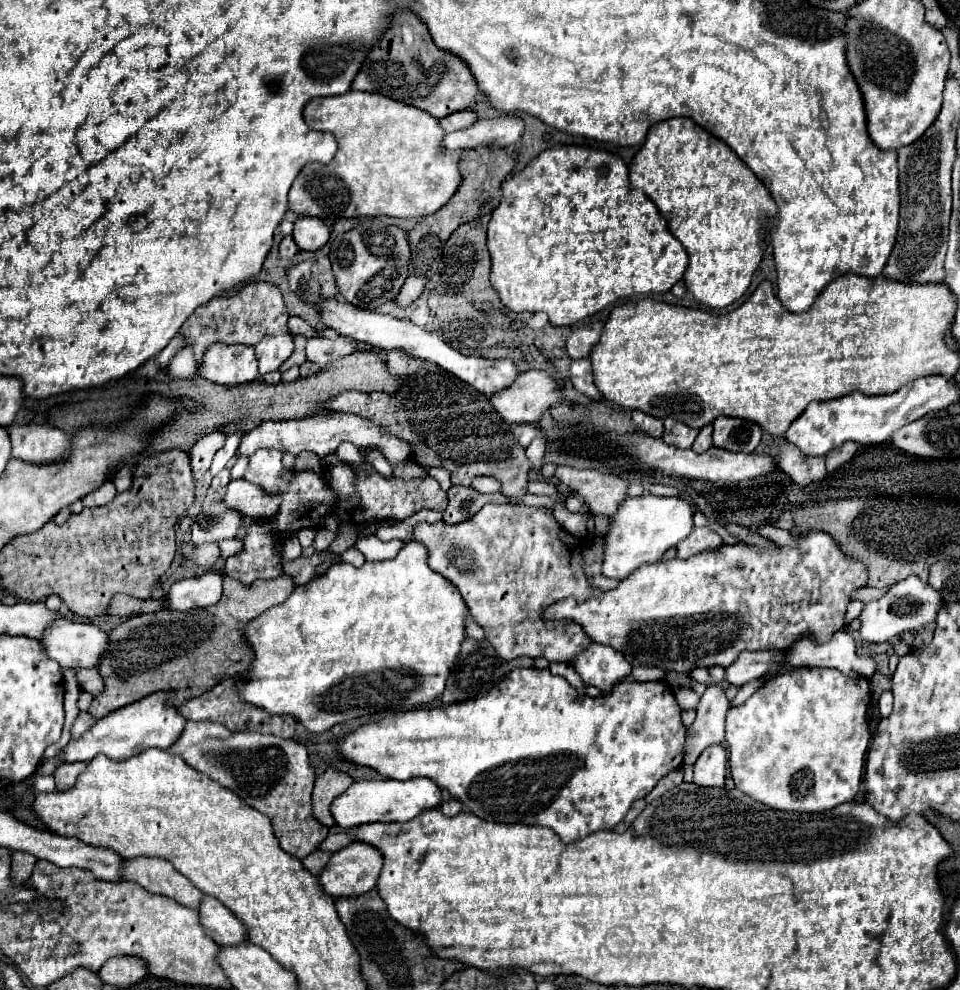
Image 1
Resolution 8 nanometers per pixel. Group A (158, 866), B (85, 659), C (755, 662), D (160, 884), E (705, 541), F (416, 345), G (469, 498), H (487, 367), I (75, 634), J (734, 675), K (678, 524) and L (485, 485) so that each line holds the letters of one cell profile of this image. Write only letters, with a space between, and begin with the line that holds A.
A D
B I
C J
E
F H
G
K
L

